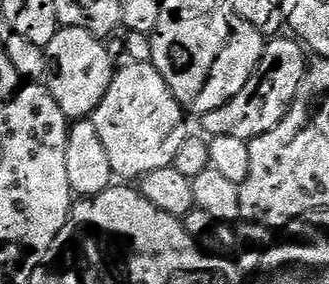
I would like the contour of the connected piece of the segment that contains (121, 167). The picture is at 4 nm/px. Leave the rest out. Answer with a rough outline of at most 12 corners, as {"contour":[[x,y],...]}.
{"contour":[[148,61],[91,114],[117,179],[172,165],[185,110]]}

